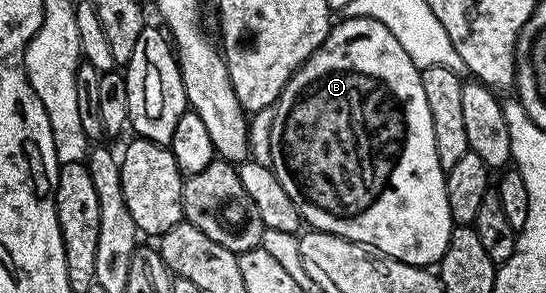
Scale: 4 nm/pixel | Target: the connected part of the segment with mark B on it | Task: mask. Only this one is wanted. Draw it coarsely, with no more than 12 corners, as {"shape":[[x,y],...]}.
{"shape":[[336,21],[273,107],[310,229],[431,268],[453,229],[421,70]]}

